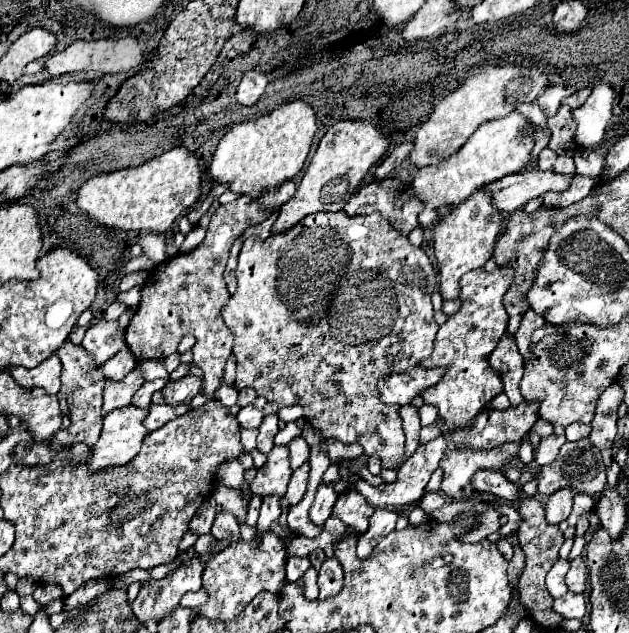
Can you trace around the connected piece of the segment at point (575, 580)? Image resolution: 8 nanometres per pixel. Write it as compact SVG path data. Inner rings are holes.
M578 557L570 563L570 571L566 573L566 585L568 585L568 591L572 591L572 593L584 593L584 589L586 589L586 563L582 557Z

